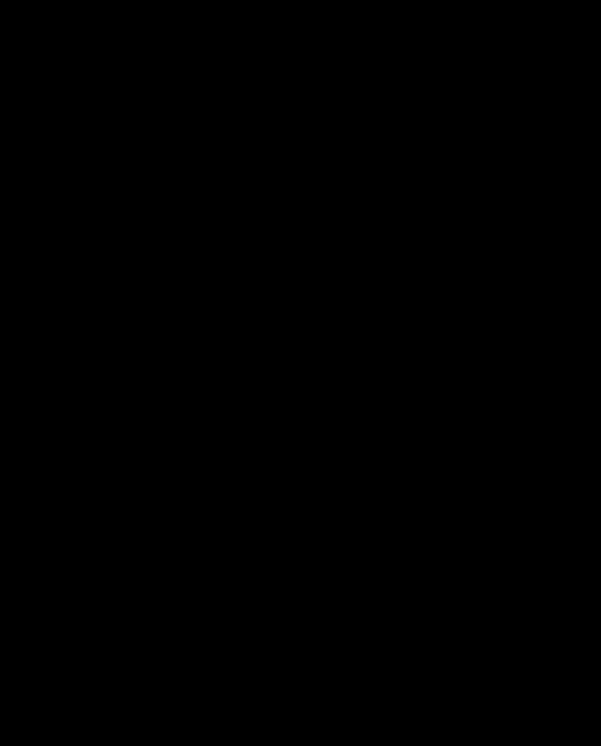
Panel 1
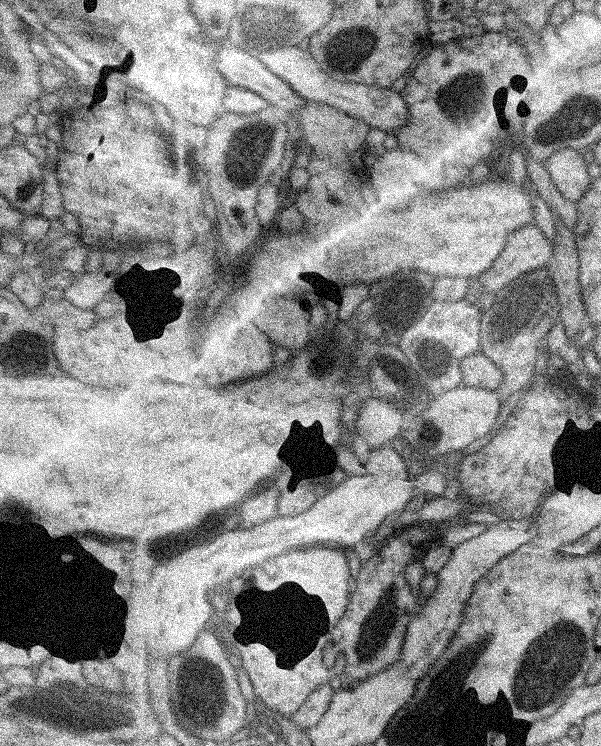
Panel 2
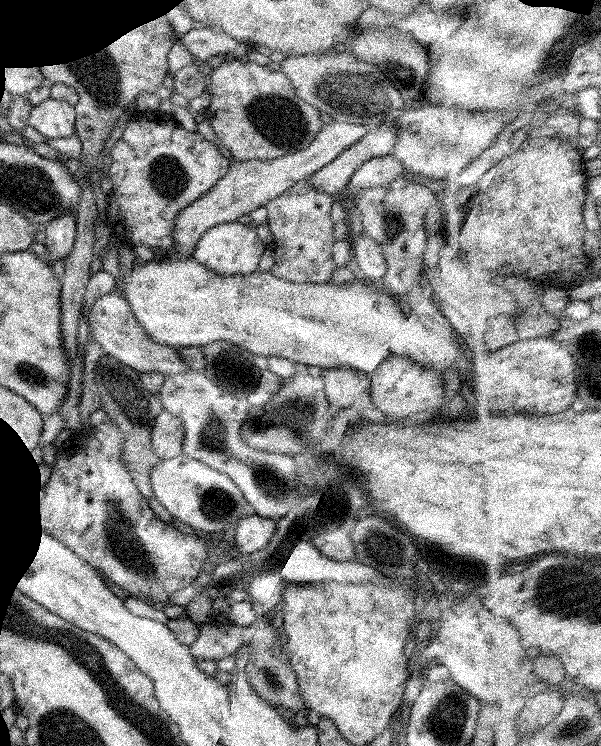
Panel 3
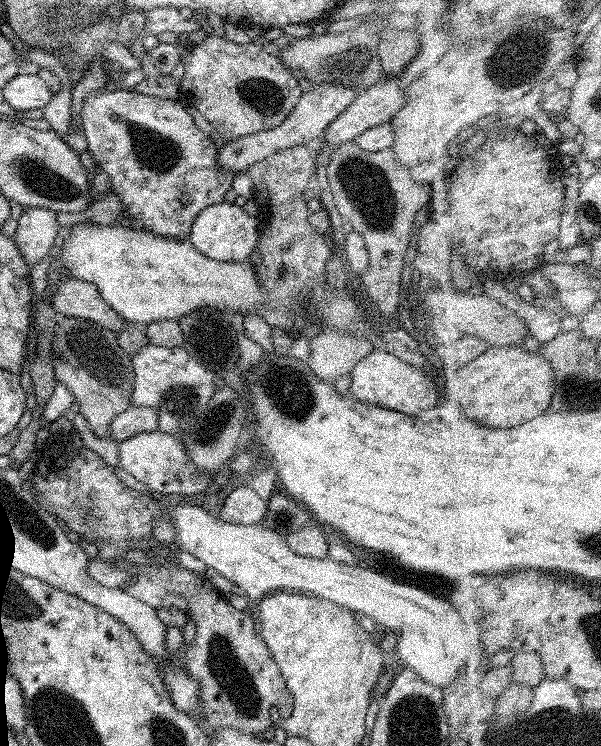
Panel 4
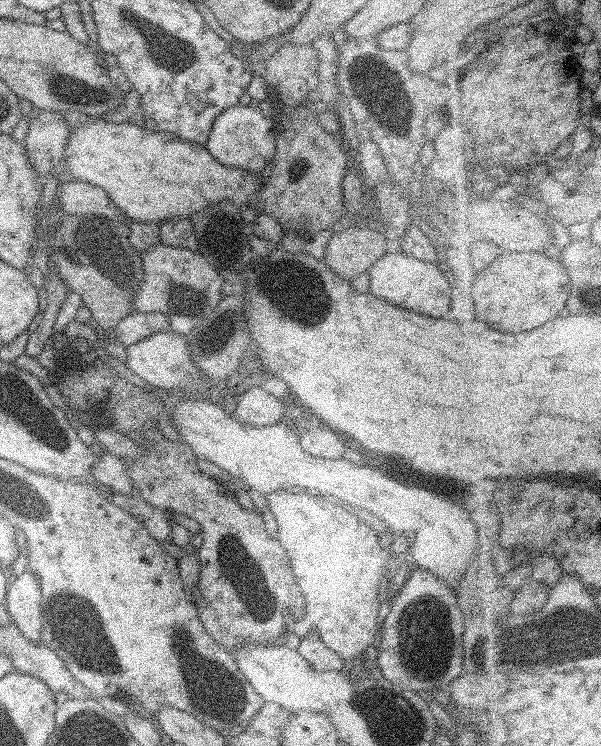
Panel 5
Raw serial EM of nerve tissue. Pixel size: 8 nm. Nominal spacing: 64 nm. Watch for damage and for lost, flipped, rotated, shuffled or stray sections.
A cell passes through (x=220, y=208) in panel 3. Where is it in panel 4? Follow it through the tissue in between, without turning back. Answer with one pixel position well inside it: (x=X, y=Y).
(x=317, y=110)

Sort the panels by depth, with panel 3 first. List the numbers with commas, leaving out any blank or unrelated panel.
3, 2, 4, 5

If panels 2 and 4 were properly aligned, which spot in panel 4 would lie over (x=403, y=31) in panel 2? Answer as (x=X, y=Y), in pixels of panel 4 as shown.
(x=207, y=83)

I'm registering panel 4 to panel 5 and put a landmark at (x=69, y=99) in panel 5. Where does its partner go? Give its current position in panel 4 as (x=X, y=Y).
(x=55, y=197)

